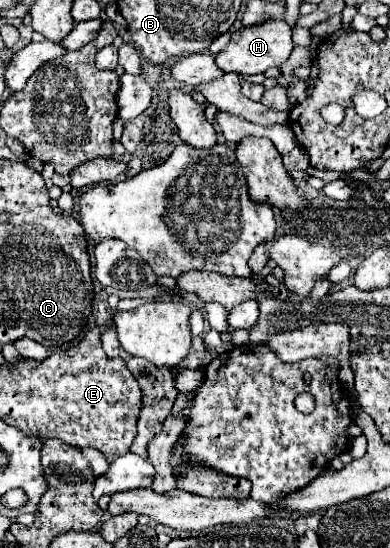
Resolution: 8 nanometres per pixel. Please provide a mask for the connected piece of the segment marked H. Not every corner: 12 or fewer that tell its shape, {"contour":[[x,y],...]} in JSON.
{"contour":[[281,19],[231,33],[215,55],[241,75],[281,67],[293,49]]}

